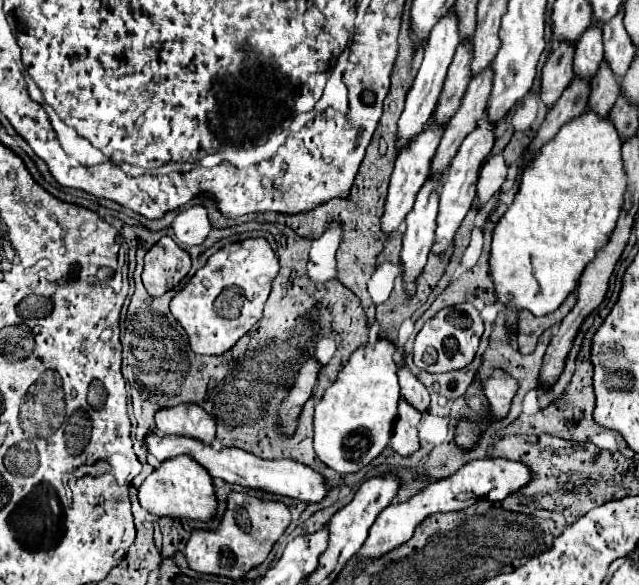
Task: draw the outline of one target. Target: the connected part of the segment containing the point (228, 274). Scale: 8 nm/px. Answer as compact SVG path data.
M246 239L214 253L206 267L202 267L170 303L170 311L184 327L192 351L200 355L222 355L232 349L262 317L276 275L278 257L266 239Z

